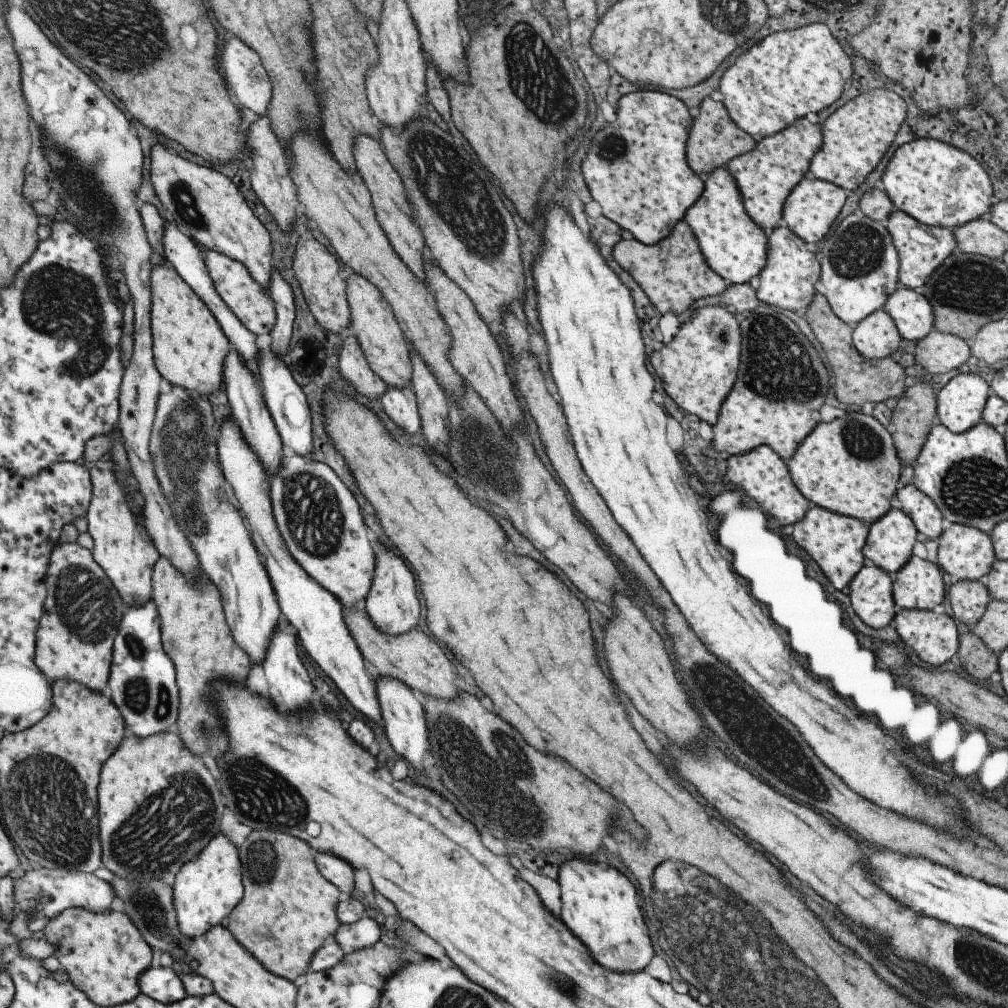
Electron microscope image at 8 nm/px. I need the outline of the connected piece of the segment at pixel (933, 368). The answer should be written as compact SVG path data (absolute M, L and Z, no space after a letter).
M936 329L919 340L912 351L920 366L932 374L950 372L962 366L971 356L970 342L958 335L942 333Z

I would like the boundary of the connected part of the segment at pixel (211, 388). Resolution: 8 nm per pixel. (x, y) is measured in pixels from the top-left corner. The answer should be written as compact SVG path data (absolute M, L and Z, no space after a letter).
M168 263L151 270L151 336L158 372L186 391L206 395L218 393L223 384L223 365L230 344L208 306Z

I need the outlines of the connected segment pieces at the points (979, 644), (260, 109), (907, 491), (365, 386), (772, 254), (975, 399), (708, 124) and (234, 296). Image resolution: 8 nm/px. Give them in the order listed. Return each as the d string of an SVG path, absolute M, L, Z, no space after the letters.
M973 632L960 634L957 656L962 668L979 680L998 672L999 654L990 650Z
M230 36L230 38L226 40L226 44L220 46L218 55L220 73L234 101L254 111L257 115L267 115L272 96L271 81L269 80L266 70L262 67L258 54L244 44L242 40Z
M907 484L896 491L896 498L900 500L900 508L910 516L918 532L922 532L928 539L939 538L943 533L943 516L930 497L918 490L916 485Z
M354 336L343 341L339 351L339 372L348 378L354 388L370 398L376 398L387 392L388 386L379 378L368 365L362 348Z
M781 223L767 235L768 258L766 266L760 272L757 298L764 304L775 306L780 310L804 310L812 302L816 293L814 286L819 281L821 266L814 253L806 247L806 243L796 236L786 224Z
M959 373L937 395L937 415L954 434L968 432L982 420L985 402L992 393L986 380L974 373Z
M706 97L699 107L700 114L693 120L685 152L690 169L705 177L717 168L726 167L733 158L750 152L756 146L757 139L736 126L722 101Z
M217 251L205 252L205 266L216 293L238 320L254 335L269 334L275 324L275 307L269 298L268 291L264 291L250 277L240 262Z

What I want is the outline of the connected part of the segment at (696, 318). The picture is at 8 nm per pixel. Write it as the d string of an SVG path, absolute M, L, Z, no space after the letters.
M708 305L698 308L680 331L662 350L652 354L652 366L660 376L666 394L692 418L714 426L720 408L738 378L741 359L740 324L732 309Z

